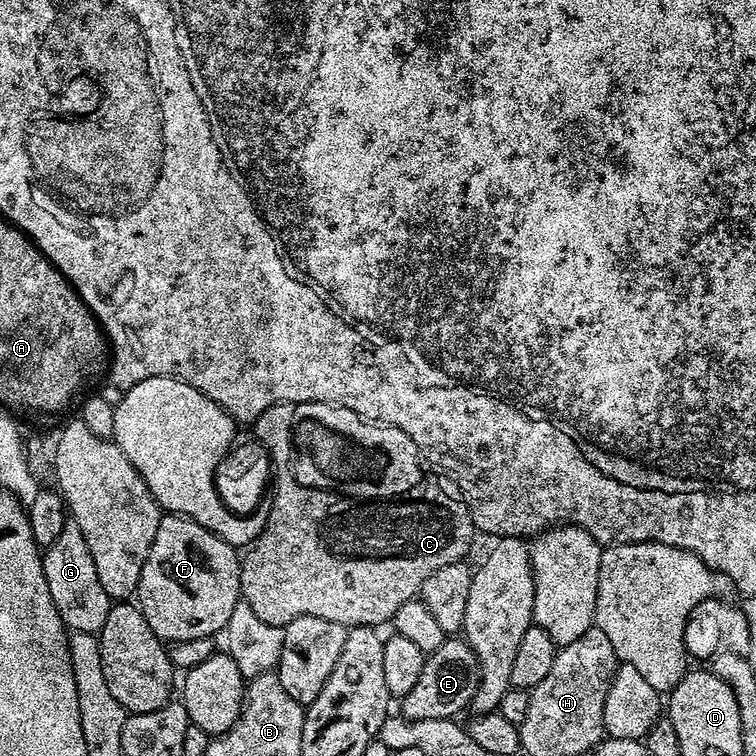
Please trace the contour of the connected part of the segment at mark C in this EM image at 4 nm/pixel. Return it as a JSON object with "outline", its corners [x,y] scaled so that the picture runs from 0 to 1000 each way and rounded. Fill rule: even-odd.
{"outline":[[[372,532],[357,537],[336,558],[337,581],[353,594],[362,615],[362,639],[357,646],[360,668],[354,672],[354,684],[349,693],[347,688],[347,697],[317,742],[319,790],[347,823],[369,831],[401,815],[431,817],[456,828],[512,827],[526,802],[554,790],[558,770],[563,770],[574,754],[585,754],[585,749],[618,737],[624,713],[632,709],[624,680],[612,660],[598,657],[579,642],[565,638],[552,640],[533,656],[483,661],[389,638],[386,607],[381,604],[381,561],[386,561],[381,550],[386,550],[389,541],[392,536]]]}

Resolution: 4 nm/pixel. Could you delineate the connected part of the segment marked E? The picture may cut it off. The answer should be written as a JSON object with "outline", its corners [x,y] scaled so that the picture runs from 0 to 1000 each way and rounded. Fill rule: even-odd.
{"outline":[[[589,844],[585,854],[579,854],[579,860],[565,864],[558,881],[558,893],[553,897],[553,902],[549,903],[548,909],[542,911],[542,918],[537,918],[528,927],[530,937],[528,937],[528,940],[540,952],[599,951],[607,948],[607,942],[623,933],[627,923],[627,913],[632,913],[632,902],[635,901],[634,882],[635,877],[618,847],[612,844]]]}

